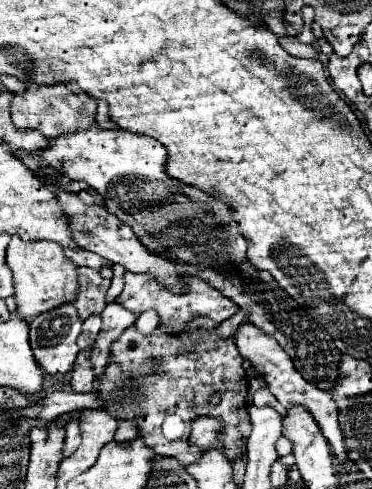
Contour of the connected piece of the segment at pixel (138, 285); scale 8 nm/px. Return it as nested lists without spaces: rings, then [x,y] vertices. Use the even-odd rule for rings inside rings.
[[[126,271],[124,273],[124,291],[118,295],[116,303],[122,305],[124,309],[130,309],[132,313],[144,313],[148,309],[154,309],[160,317],[160,329],[164,329],[166,333],[176,333],[176,335],[186,333],[186,325],[190,325],[190,321],[194,321],[198,317],[208,317],[208,319],[220,323],[238,311],[238,305],[234,301],[224,297],[218,289],[208,285],[204,279],[194,277],[194,275],[184,275],[182,281],[184,281],[186,293],[174,293],[164,283],[156,281],[156,277],[150,273]]]

